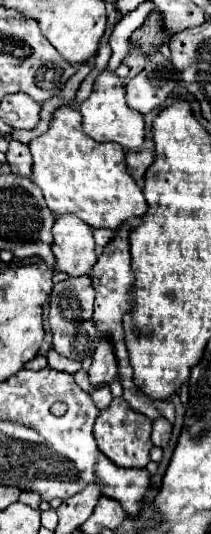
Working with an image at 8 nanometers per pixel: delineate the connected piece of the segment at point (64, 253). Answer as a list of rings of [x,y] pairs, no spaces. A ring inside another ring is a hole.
[[[61,215],[53,225],[51,251],[55,265],[69,277],[91,275],[97,263],[93,231],[75,215]]]

